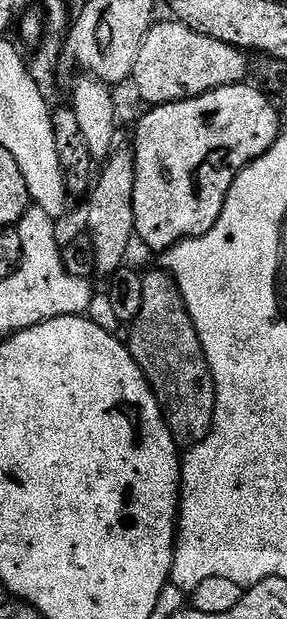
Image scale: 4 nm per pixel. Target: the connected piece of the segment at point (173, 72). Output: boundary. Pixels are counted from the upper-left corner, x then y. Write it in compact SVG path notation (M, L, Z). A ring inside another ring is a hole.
M175 20L157 21L150 28L146 40L142 44L142 52L138 52L138 64L134 64L131 81L136 82L136 90L140 98L152 106L161 106L167 102L181 102L187 98L197 98L211 90L223 86L238 86L245 81L248 74L249 55L237 50L230 44L222 44L222 40L214 40L210 36L202 36Z

